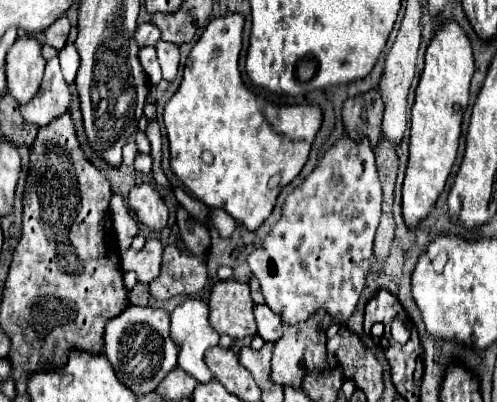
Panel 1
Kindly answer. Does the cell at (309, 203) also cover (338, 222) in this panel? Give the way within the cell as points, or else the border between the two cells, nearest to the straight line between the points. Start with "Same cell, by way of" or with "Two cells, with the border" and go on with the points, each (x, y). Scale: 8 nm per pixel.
Same cell, by way of (316, 218)

